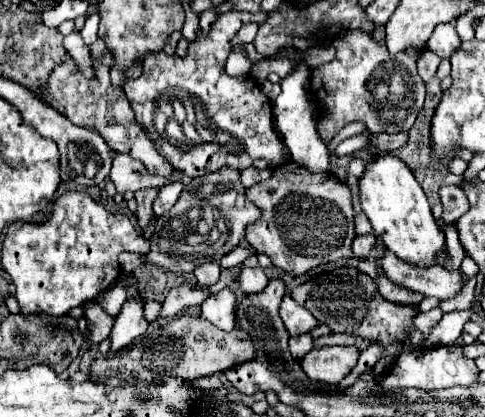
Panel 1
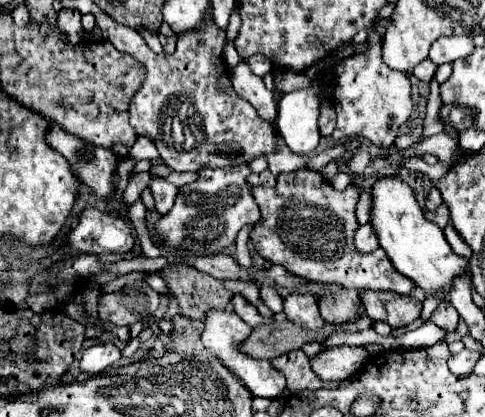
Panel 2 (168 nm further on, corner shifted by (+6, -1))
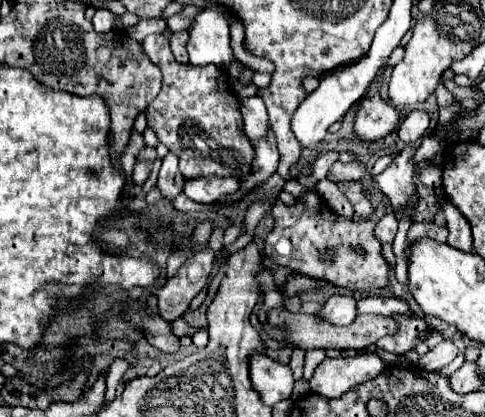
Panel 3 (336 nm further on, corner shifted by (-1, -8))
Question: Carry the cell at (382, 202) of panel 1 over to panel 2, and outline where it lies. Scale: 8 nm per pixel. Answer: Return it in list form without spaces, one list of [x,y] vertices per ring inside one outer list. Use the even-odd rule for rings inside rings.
[[[378,175],[370,189],[370,195],[370,225],[376,229],[380,247],[386,251],[392,265],[426,293],[444,289],[444,293],[448,295],[452,279],[466,269],[466,261],[454,255],[442,229],[424,217],[424,211],[420,209],[410,185],[404,183],[398,175]]]

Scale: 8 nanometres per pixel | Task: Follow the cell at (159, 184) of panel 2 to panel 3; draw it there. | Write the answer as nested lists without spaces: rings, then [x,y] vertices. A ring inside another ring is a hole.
[[[167,152],[165,158],[163,158],[163,166],[161,166],[161,172],[159,172],[159,190],[163,196],[167,196],[169,200],[173,200],[177,194],[183,192],[183,174],[179,172],[177,168],[179,164],[179,158],[173,154],[173,152]]]

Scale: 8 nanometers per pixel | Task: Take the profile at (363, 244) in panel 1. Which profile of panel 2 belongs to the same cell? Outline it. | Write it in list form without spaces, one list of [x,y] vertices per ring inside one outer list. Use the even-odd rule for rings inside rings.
[[[370,223],[358,227],[358,231],[356,231],[356,235],[354,235],[354,245],[356,245],[356,249],[360,249],[362,253],[372,253],[374,249],[380,247],[380,245],[378,245],[378,239],[376,239],[376,233],[374,233],[374,229],[372,229]]]

